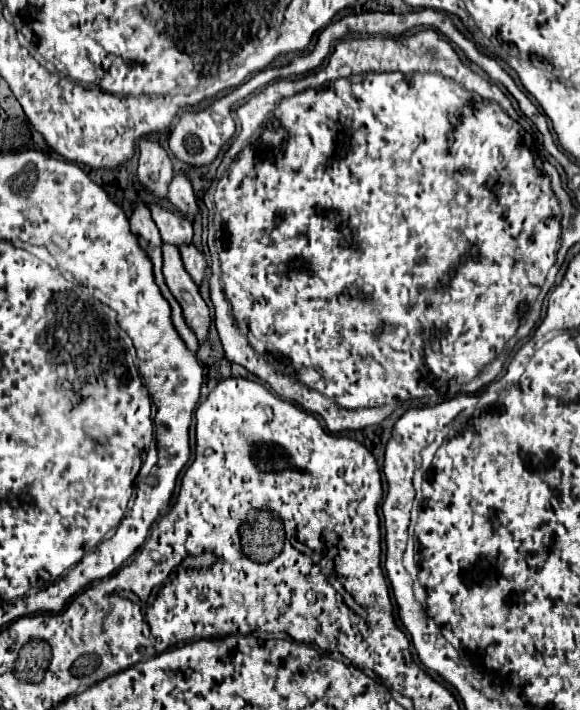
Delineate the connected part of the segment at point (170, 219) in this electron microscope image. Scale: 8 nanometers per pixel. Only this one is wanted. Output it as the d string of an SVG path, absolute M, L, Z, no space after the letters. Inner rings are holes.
M149 204L149 210L153 214L153 220L161 232L163 242L169 244L187 244L193 238L193 226L185 216L177 216L175 212L159 206L159 204Z

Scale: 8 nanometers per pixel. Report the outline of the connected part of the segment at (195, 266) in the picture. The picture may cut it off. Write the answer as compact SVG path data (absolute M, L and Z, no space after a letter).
M187 244L187 246L179 246L179 252L181 252L181 258L183 258L183 264L185 264L185 270L191 274L191 278L199 284L201 278L205 276L205 258L203 254L195 248L195 244Z

